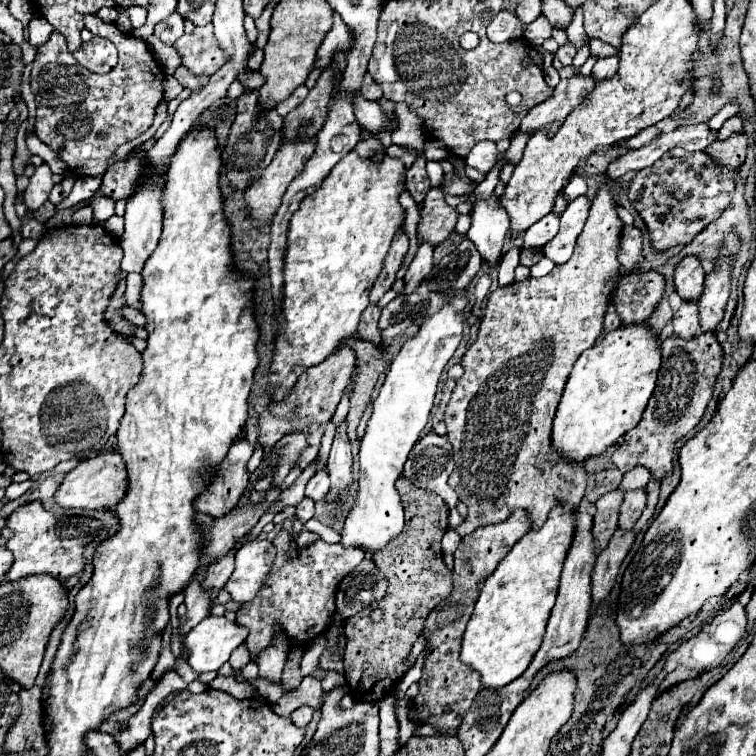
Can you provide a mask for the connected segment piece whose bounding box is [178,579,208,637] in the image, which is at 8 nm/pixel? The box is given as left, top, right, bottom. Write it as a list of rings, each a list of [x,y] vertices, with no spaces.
[[[192,579],[192,583],[188,583],[188,587],[184,589],[184,603],[188,607],[186,615],[180,617],[180,635],[184,637],[192,627],[196,627],[204,617],[208,617],[208,591],[202,589],[198,579]]]

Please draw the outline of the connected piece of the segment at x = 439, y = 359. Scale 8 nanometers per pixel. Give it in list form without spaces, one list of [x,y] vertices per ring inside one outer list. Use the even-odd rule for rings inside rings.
[[[464,289],[458,291],[438,313],[424,319],[420,331],[406,339],[400,353],[394,357],[382,391],[374,401],[374,413],[368,421],[366,435],[360,441],[358,495],[344,521],[342,545],[360,545],[368,555],[372,555],[384,549],[386,543],[404,529],[404,511],[394,483],[402,473],[410,449],[416,445],[422,429],[426,427],[440,373],[462,341],[466,305],[468,295]]]

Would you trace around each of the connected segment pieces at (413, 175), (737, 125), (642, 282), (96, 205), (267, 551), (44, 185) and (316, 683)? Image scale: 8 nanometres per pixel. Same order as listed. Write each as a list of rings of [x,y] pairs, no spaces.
[[[420,155],[414,165],[406,171],[406,183],[408,183],[408,193],[416,203],[424,203],[426,193],[430,191],[430,181],[426,175],[426,159]]]
[[[732,117],[732,119],[728,119],[724,125],[722,125],[722,129],[718,131],[718,137],[716,137],[716,141],[724,141],[724,139],[728,139],[728,137],[732,137],[734,133],[738,133],[742,129],[742,117]]]
[[[656,271],[620,275],[616,281],[614,305],[622,325],[646,321],[662,301],[664,287],[664,277]]]
[[[95,193],[90,199],[93,210],[93,219],[97,222],[105,222],[115,214],[115,201],[109,197]]]
[[[254,539],[236,551],[236,569],[226,583],[226,591],[238,603],[252,601],[264,587],[272,563],[276,559],[276,547],[268,539]]]
[[[42,163],[40,167],[36,167],[36,173],[30,177],[30,185],[24,191],[24,203],[28,209],[38,209],[50,195],[54,187],[52,181],[52,171],[46,163]]]
[[[304,677],[302,683],[298,685],[298,689],[294,689],[290,695],[282,697],[276,705],[274,711],[280,715],[290,715],[294,709],[302,707],[302,705],[310,705],[312,709],[320,709],[322,707],[322,685],[320,679],[314,677]]]

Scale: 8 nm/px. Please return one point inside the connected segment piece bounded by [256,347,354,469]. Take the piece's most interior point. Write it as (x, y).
(312, 402)

